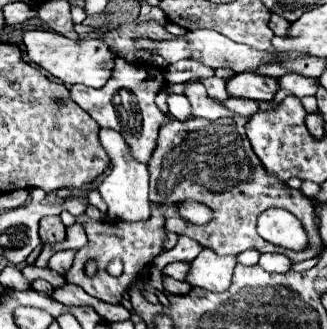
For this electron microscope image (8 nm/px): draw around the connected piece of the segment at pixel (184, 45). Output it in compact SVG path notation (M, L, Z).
M196 29L196 31L188 31L186 35L178 37L178 39L168 39L168 41L152 41L152 39L134 39L134 49L138 51L148 51L148 53L158 53L162 55L170 64L182 61L182 59L192 59L198 61L202 65L206 65L208 69L216 71L216 69L230 69L234 73L246 73L252 71L256 73L262 65L270 65L270 63L286 63L290 61L290 55L286 53L278 53L278 51L268 51L268 53L260 53L254 51L246 45L238 45L234 41L228 41L224 35L210 31L210 29Z

